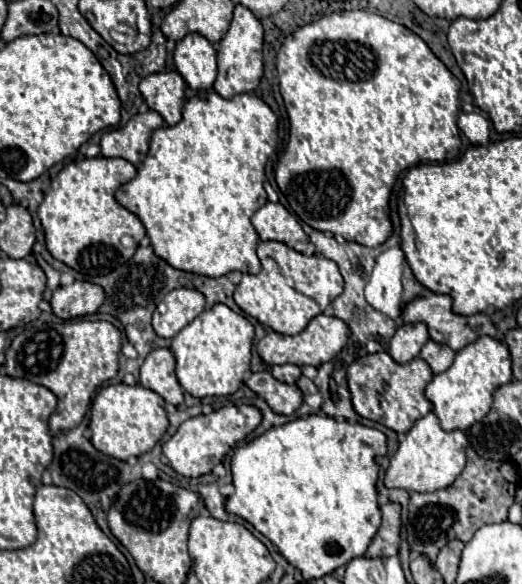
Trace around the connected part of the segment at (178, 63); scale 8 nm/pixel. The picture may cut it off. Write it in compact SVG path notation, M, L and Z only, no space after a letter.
M197 33L183 37L175 47L173 59L175 69L191 89L207 91L213 87L217 77L217 59L215 47L205 37Z

